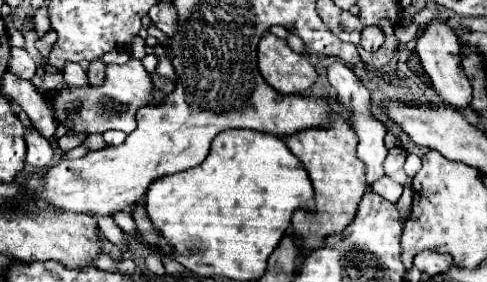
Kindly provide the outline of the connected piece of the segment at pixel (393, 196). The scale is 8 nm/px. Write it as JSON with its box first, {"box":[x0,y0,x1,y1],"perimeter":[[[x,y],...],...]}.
{"box":[370,175,402,203],"perimeter":[[[384,175],[384,177],[380,177],[378,181],[374,181],[372,185],[370,185],[370,189],[374,191],[374,193],[378,193],[378,195],[382,195],[384,199],[388,199],[388,201],[392,201],[392,203],[396,203],[398,201],[398,197],[402,195],[402,185],[398,185],[398,183],[394,183],[388,175]]]}

